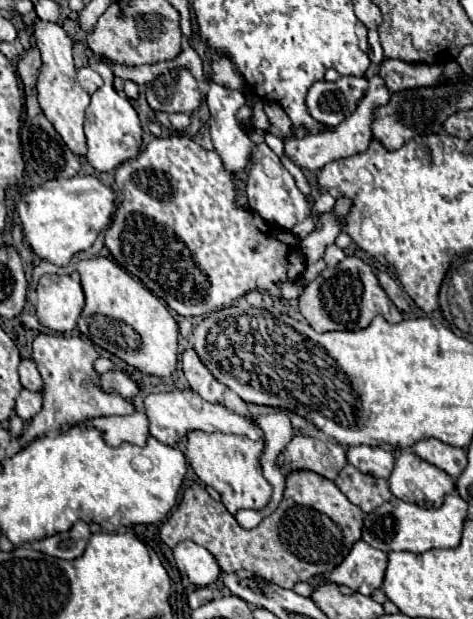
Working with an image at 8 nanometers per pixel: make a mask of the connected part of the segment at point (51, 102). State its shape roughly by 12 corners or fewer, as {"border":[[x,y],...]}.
{"border":[[41,18],[33,36],[43,58],[39,106],[75,156],[91,98],[79,86],[73,42]]}

